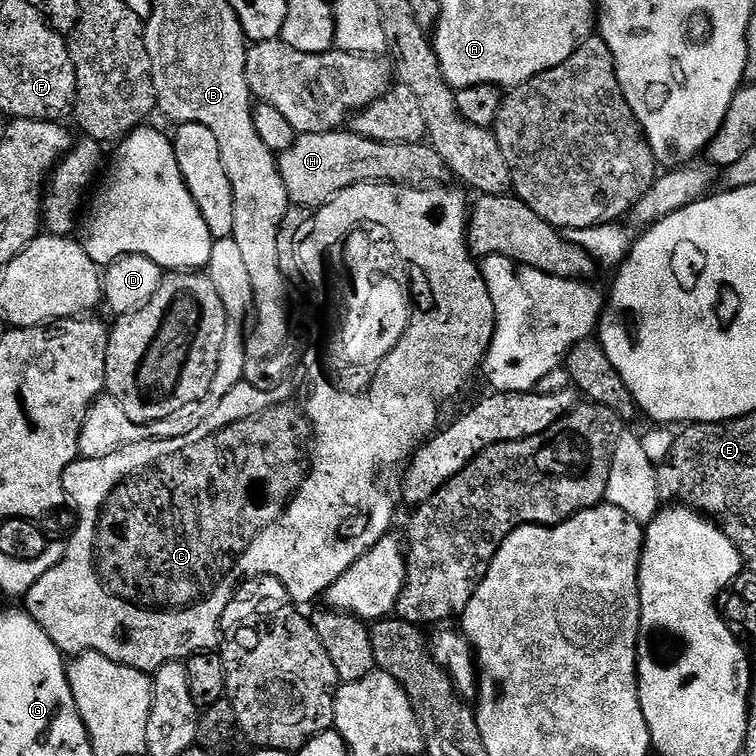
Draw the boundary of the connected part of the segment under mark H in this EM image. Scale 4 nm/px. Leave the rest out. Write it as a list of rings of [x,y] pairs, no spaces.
[[[351,130],[297,135],[294,146],[290,146],[290,150],[279,153],[278,163],[289,201],[301,208],[313,210],[322,207],[323,204],[329,204],[338,193],[355,184],[407,184],[409,188],[423,188],[439,185],[443,181],[440,179],[449,175],[444,160],[427,142],[419,144],[374,142],[370,138],[362,138]]]

